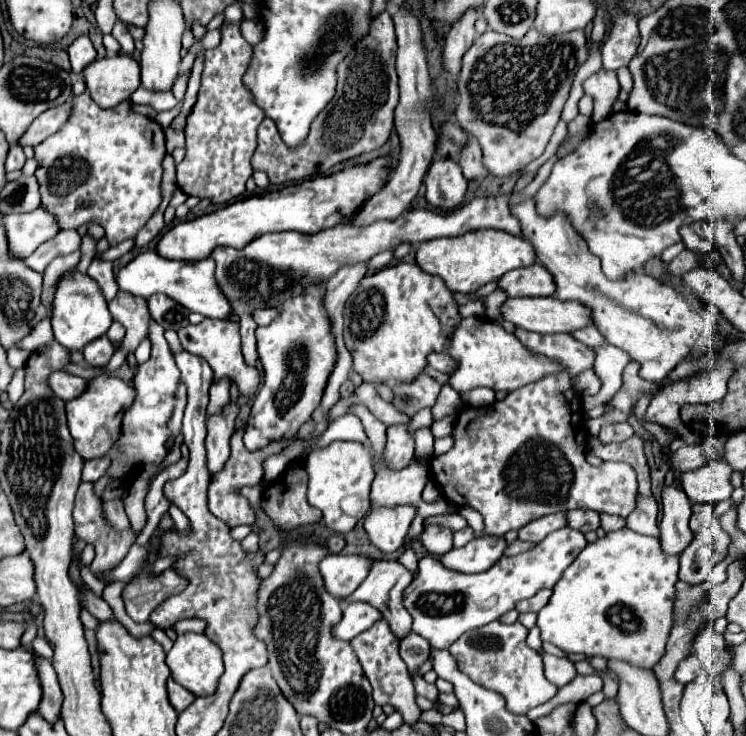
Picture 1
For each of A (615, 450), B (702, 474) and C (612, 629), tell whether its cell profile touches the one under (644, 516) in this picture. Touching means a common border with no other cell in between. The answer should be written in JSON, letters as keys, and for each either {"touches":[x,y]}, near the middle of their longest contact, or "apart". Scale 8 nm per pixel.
{"A":{"touches":[644,495]},"B":"apart","C":{"touches":[641,533]}}

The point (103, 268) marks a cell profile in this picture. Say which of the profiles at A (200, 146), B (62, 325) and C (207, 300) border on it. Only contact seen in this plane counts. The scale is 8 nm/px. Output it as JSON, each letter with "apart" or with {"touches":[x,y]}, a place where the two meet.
{"A":"apart","B":{"touches":[97,286]},"C":{"touches":[115,283]}}

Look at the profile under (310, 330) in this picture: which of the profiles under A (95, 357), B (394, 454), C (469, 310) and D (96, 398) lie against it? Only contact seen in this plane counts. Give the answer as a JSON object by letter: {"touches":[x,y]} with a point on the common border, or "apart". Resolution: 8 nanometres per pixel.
{"A":"apart","B":"apart","C":"apart","D":"apart"}

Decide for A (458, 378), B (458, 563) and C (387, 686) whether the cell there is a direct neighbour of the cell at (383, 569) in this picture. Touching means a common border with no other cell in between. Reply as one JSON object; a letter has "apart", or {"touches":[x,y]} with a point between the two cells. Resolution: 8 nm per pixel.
{"A":"apart","B":"apart","C":{"touches":[390,628]}}

